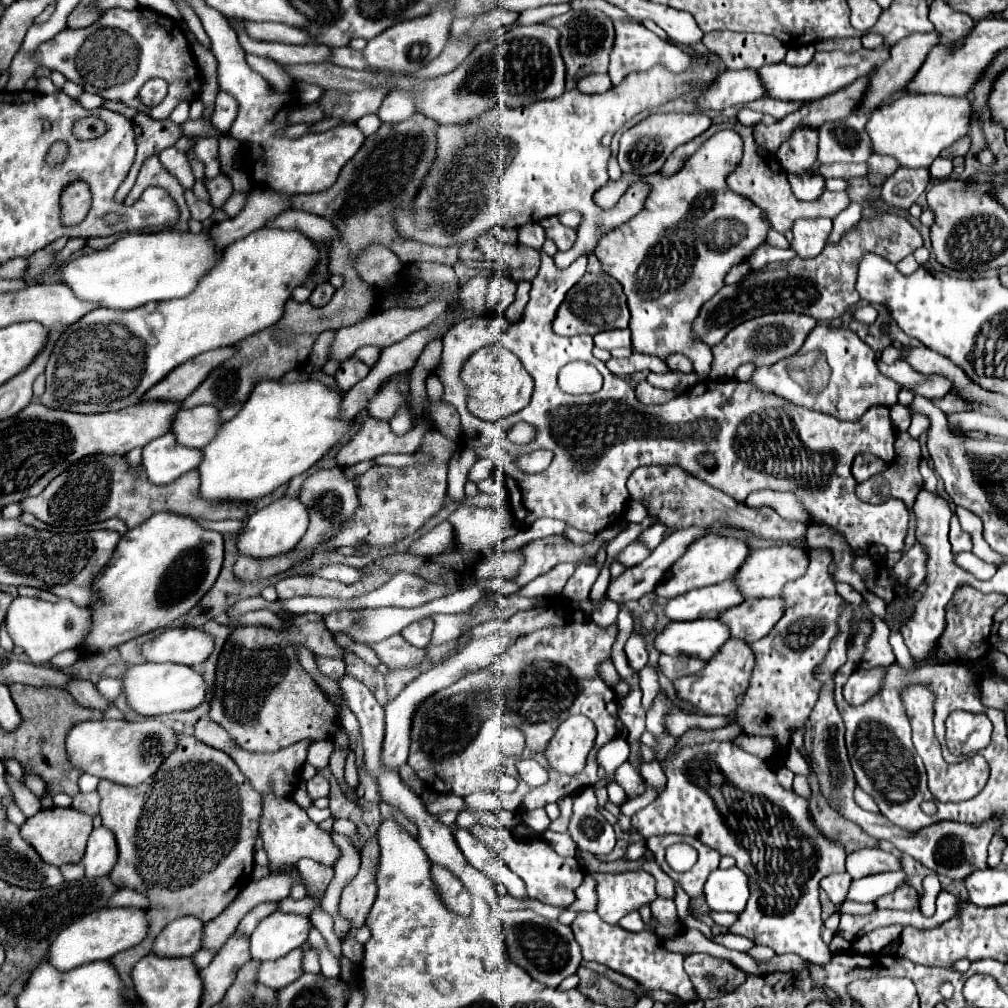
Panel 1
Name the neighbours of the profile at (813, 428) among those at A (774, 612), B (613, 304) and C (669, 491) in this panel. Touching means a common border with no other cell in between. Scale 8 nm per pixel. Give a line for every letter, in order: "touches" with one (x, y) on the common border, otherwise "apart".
A: apart
B: touches (557, 310)
C: touches (689, 473)

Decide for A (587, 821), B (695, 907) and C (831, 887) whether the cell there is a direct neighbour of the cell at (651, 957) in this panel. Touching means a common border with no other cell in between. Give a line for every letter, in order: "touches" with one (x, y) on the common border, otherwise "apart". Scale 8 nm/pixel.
A: apart
B: apart
C: apart

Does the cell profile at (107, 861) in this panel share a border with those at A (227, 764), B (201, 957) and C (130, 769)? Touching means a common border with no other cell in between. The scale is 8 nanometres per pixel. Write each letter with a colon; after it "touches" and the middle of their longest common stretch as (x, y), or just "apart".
A: touches (116, 846)
B: apart
C: apart

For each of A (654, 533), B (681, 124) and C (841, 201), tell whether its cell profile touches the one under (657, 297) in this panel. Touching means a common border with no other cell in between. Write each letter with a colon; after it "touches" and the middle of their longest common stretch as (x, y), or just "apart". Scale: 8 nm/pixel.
A: apart
B: touches (649, 174)
C: touches (728, 173)

